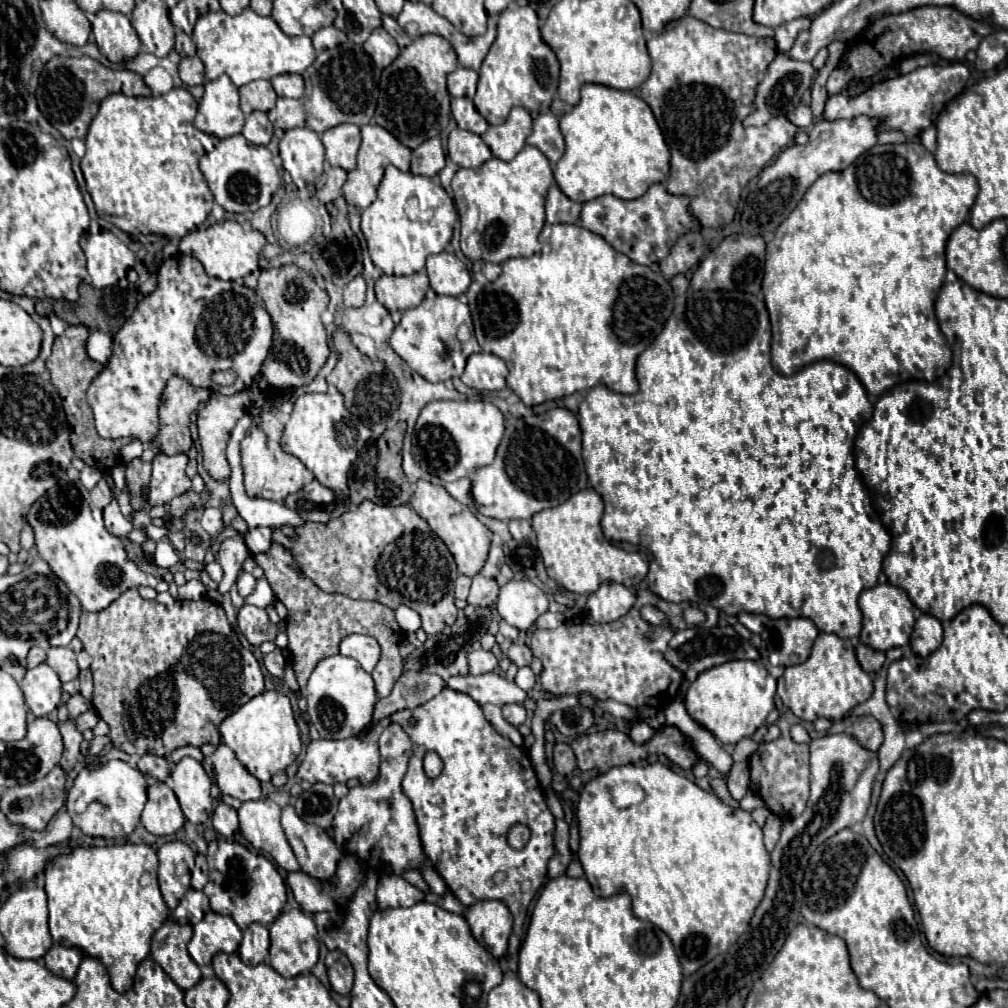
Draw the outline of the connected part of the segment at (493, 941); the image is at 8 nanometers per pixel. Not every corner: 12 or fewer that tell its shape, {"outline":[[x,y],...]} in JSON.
{"outline":[[477,902],[467,912],[477,942],[507,954],[513,916],[503,902]]}

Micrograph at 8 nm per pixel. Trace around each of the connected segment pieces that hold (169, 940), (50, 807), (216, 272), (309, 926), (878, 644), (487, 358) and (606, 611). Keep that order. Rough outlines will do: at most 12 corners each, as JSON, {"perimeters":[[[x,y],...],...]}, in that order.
{"perimeters":[[[165,922],[151,940],[153,960],[181,990],[201,980],[187,952],[191,926]],[[65,772],[7,788],[5,816],[43,830],[65,804]],[[233,220],[179,242],[209,276],[237,280],[259,268],[267,240]],[[285,910],[269,926],[269,964],[281,976],[309,972],[319,932],[309,914]],[[877,584],[859,596],[859,640],[875,650],[905,646],[913,604],[901,588]],[[499,356],[467,358],[461,380],[475,390],[505,388],[507,366]],[[603,582],[587,596],[595,622],[613,622],[629,612],[635,596],[623,584]]]}

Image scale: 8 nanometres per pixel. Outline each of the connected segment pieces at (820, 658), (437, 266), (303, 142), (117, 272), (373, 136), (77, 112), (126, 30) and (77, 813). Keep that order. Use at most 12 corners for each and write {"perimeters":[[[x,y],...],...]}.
{"perimeters":[[[823,632],[783,674],[787,708],[837,722],[873,692],[849,638]],[[451,252],[427,258],[431,288],[459,296],[471,284],[467,266]],[[309,128],[285,130],[279,156],[297,188],[323,172],[325,150]],[[85,232],[81,248],[95,288],[126,278],[132,240]],[[375,122],[361,128],[347,204],[367,208],[385,168],[409,172],[411,148]],[[53,56],[37,88],[43,116],[85,138],[105,96],[151,96],[131,70]],[[121,12],[91,16],[99,52],[113,64],[139,54],[141,38]],[[123,760],[87,766],[67,812],[87,836],[139,824],[147,782]]]}

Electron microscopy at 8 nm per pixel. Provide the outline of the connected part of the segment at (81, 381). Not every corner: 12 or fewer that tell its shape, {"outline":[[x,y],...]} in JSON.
{"outline":[[69,326],[47,358],[71,428],[93,470],[119,464],[119,444],[95,432],[87,388],[103,370],[85,352],[87,326]]}

